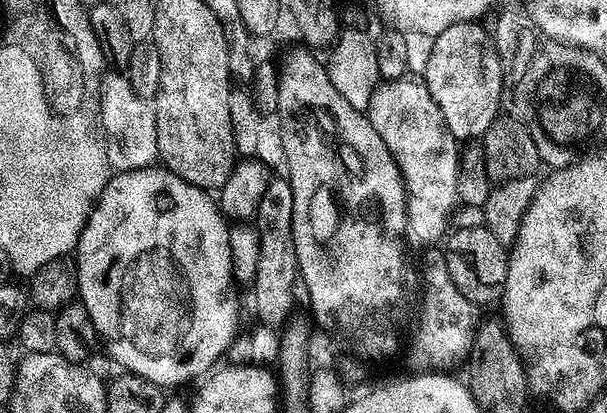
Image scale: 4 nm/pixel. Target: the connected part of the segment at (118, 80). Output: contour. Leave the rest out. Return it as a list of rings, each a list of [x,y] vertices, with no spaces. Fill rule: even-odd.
[[[105,73],[100,80],[100,129],[104,131],[106,156],[113,171],[137,170],[159,159],[156,108],[151,101],[134,92],[127,73]]]

